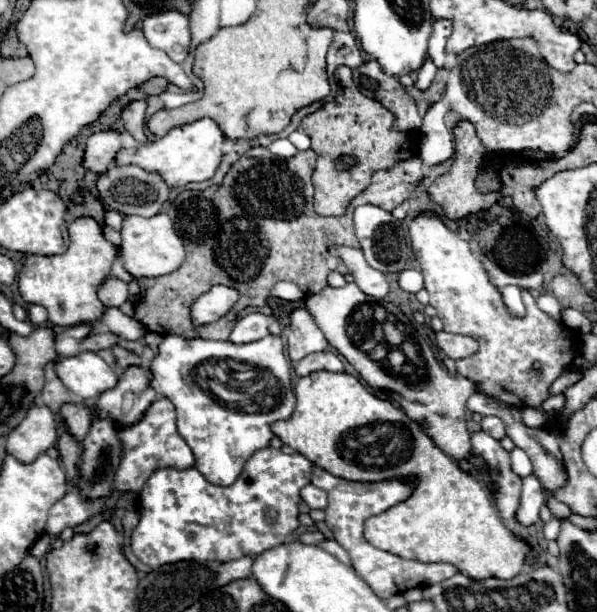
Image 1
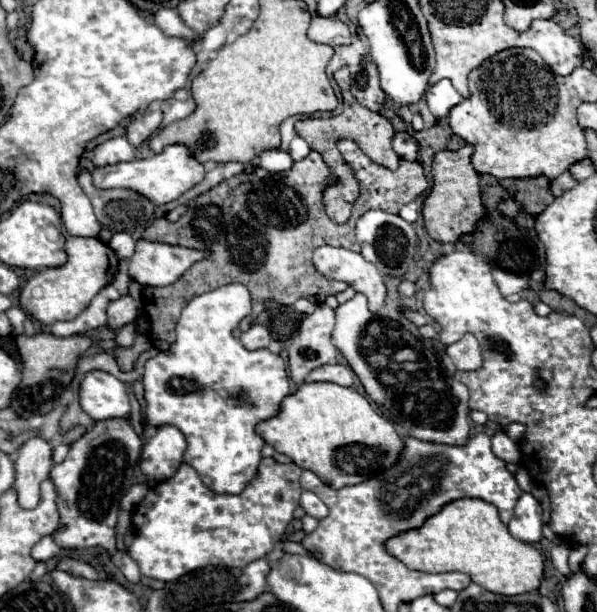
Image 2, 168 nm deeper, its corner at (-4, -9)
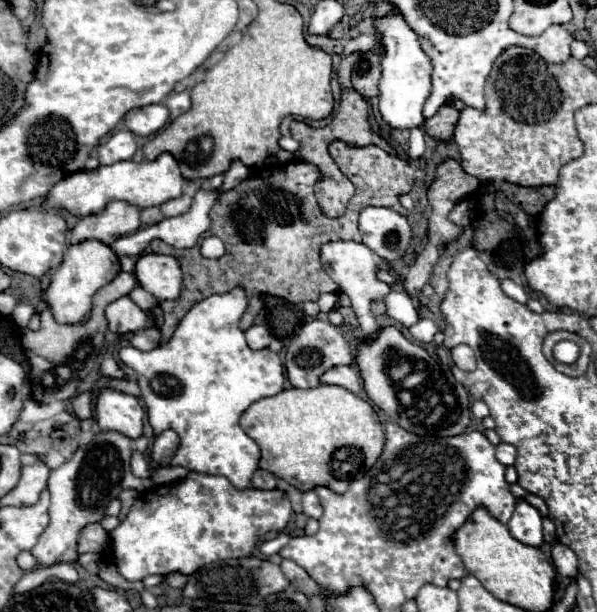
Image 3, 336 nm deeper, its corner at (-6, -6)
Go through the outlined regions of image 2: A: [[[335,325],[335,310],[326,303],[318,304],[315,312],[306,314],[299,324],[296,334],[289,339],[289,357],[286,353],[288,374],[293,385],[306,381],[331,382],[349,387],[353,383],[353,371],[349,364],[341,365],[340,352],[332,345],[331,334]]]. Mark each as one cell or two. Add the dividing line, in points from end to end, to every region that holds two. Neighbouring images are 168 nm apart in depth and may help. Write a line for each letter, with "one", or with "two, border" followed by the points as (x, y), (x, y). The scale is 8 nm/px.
A: two, border (340, 361), (325, 363), (315, 367), (306, 376), (305, 380)

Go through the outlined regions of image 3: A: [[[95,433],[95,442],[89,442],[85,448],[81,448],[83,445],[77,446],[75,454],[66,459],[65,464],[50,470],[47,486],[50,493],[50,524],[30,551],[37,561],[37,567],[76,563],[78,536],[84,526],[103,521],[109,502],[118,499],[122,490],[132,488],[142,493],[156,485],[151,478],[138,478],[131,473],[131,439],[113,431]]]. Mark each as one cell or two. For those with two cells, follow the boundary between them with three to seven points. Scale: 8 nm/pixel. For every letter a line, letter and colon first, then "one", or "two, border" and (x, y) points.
A: one

